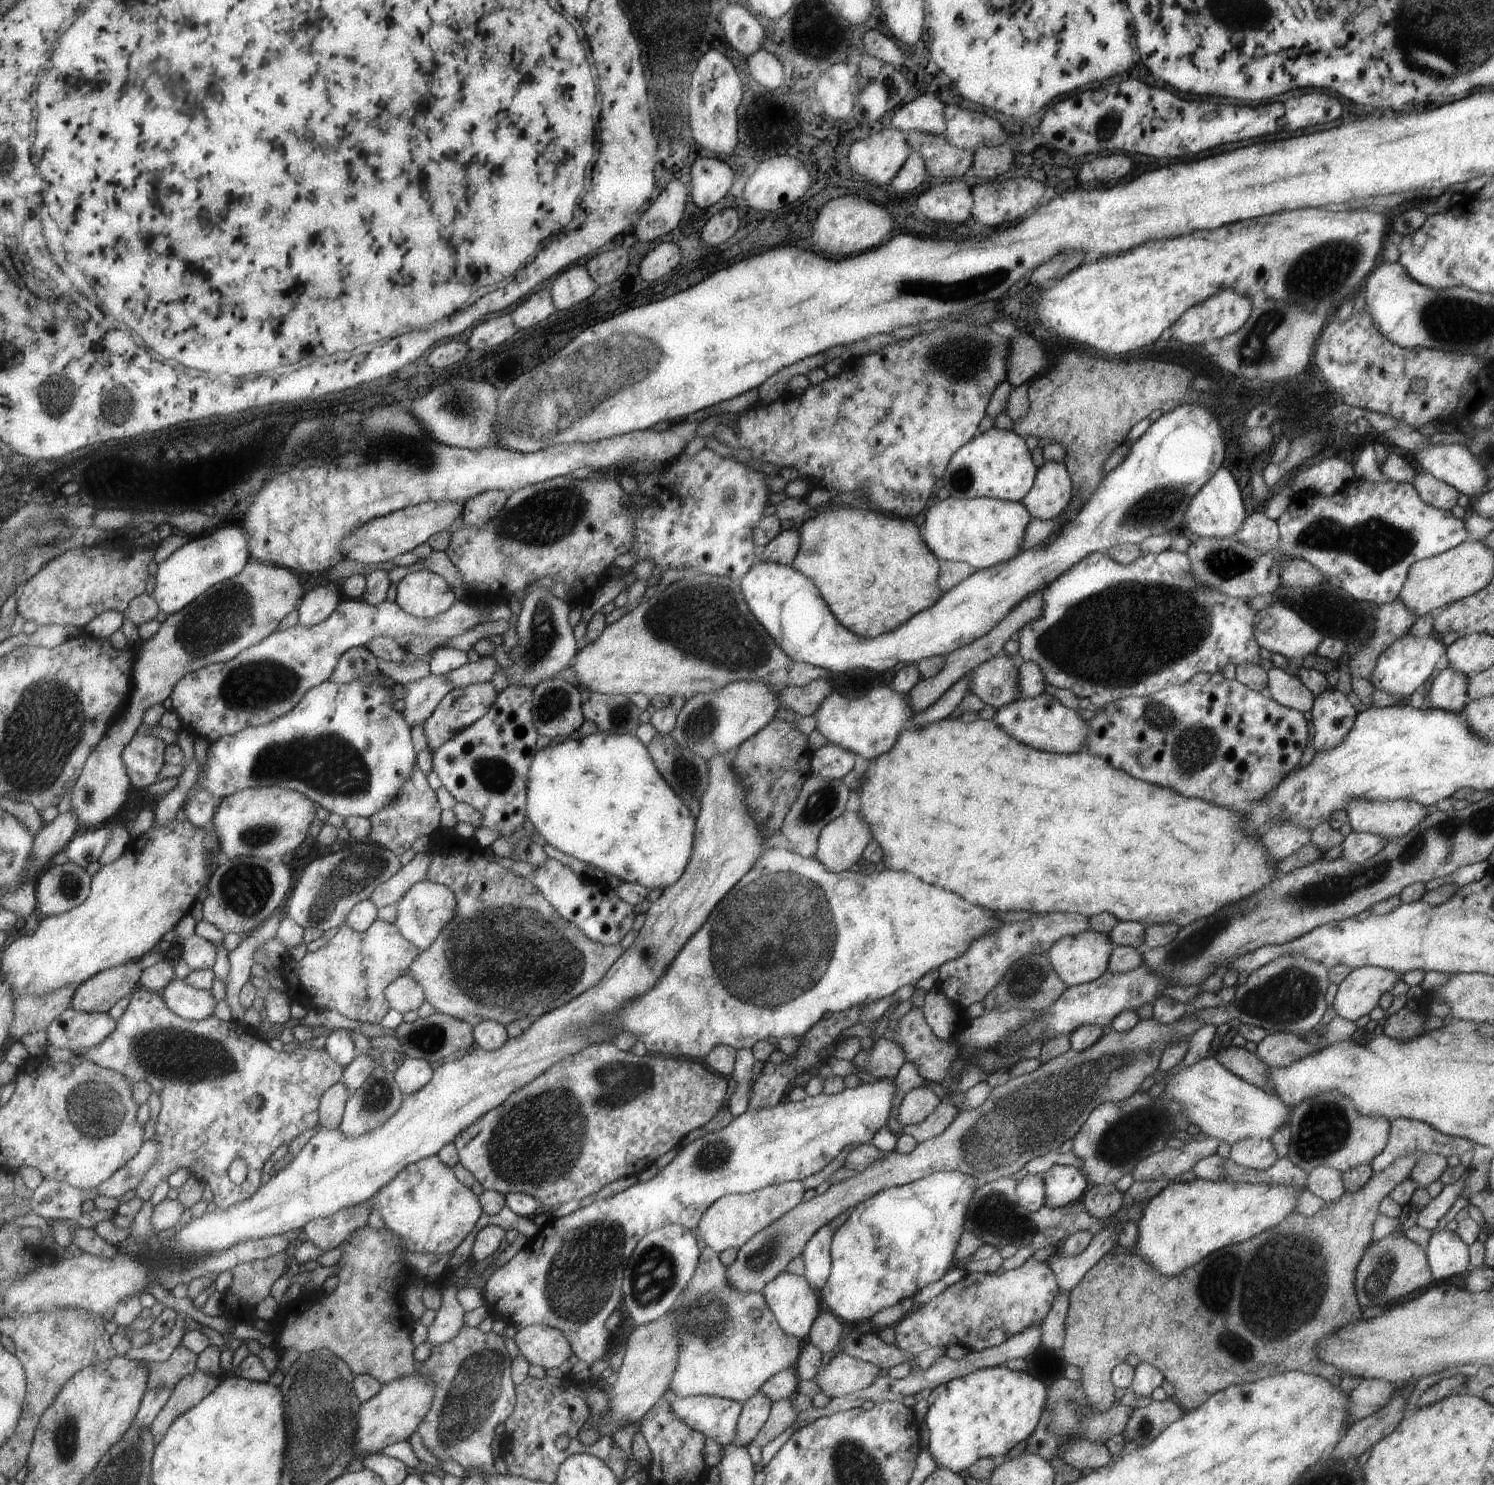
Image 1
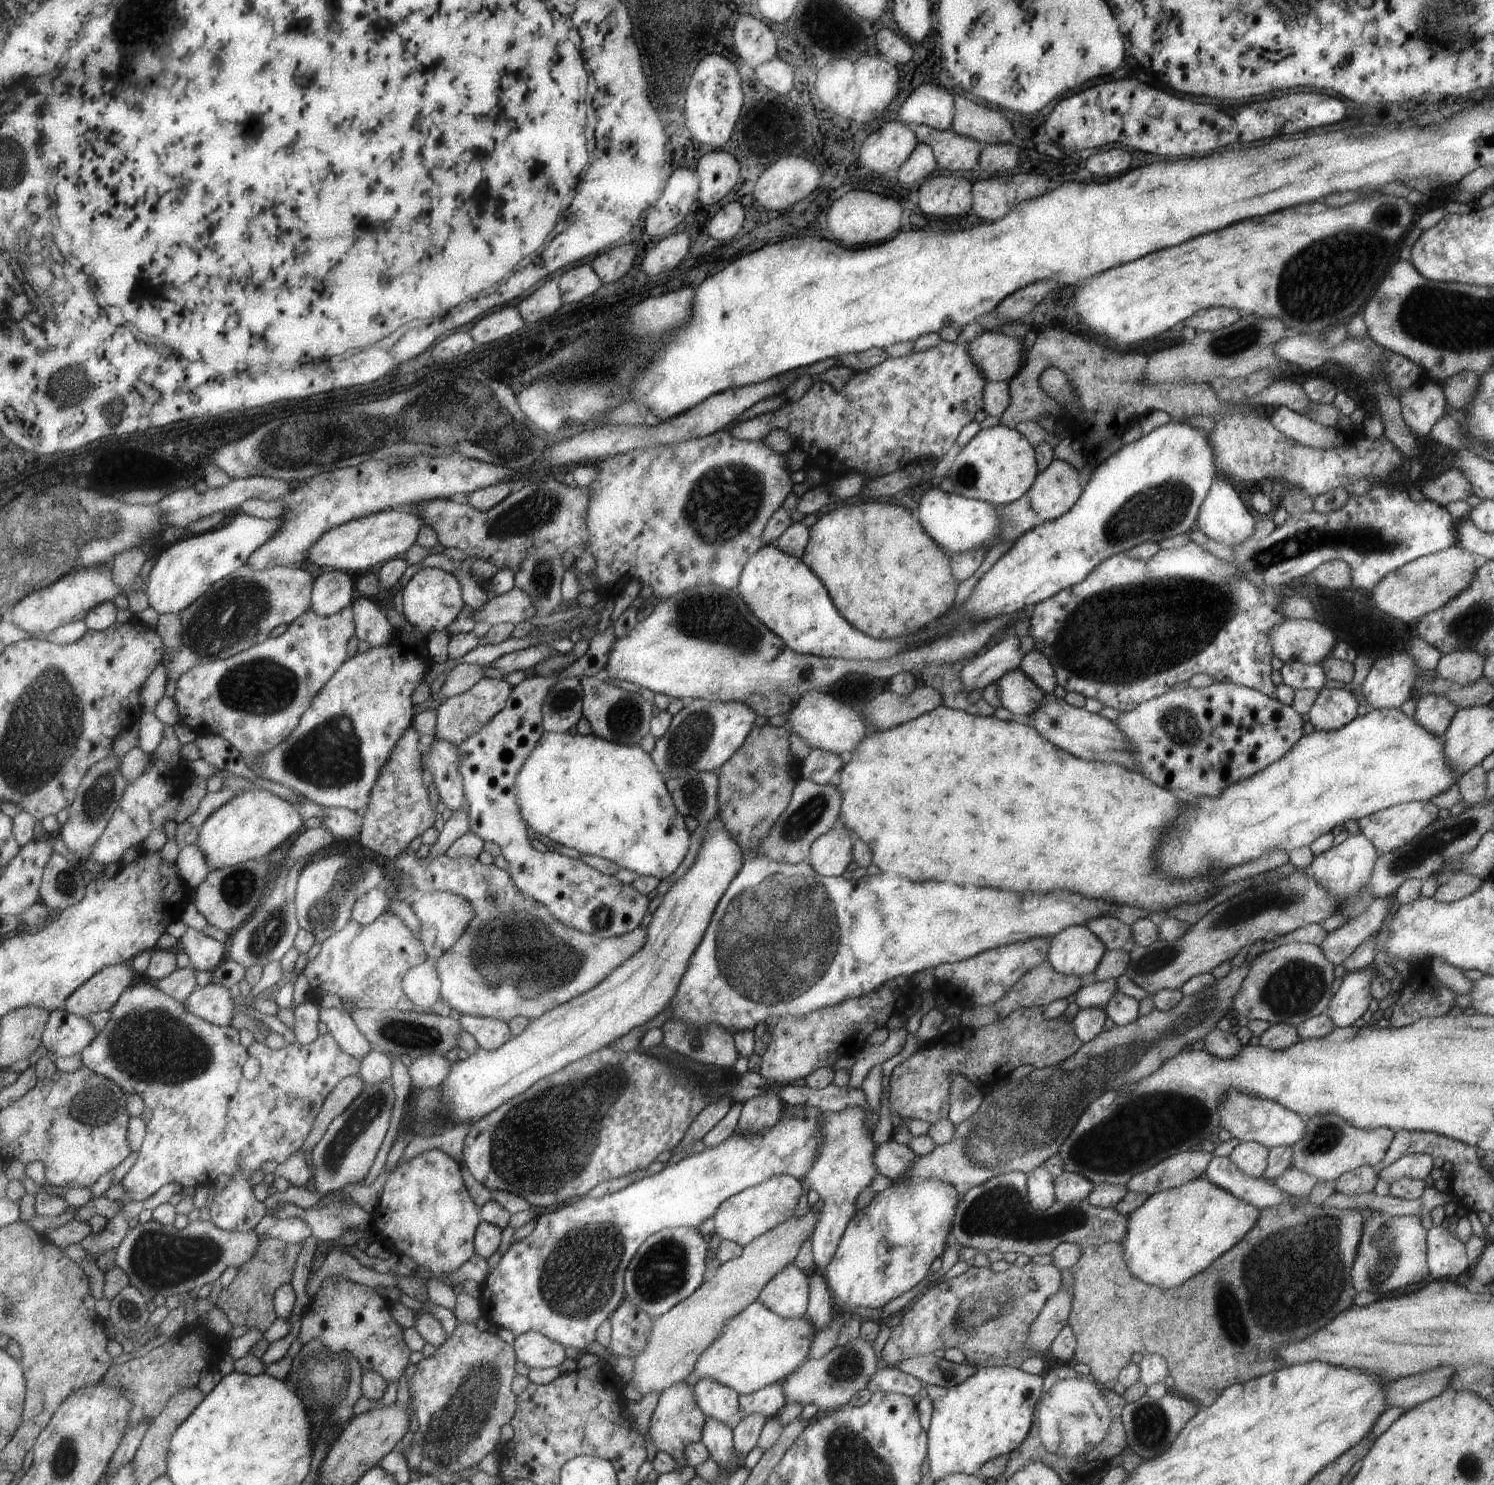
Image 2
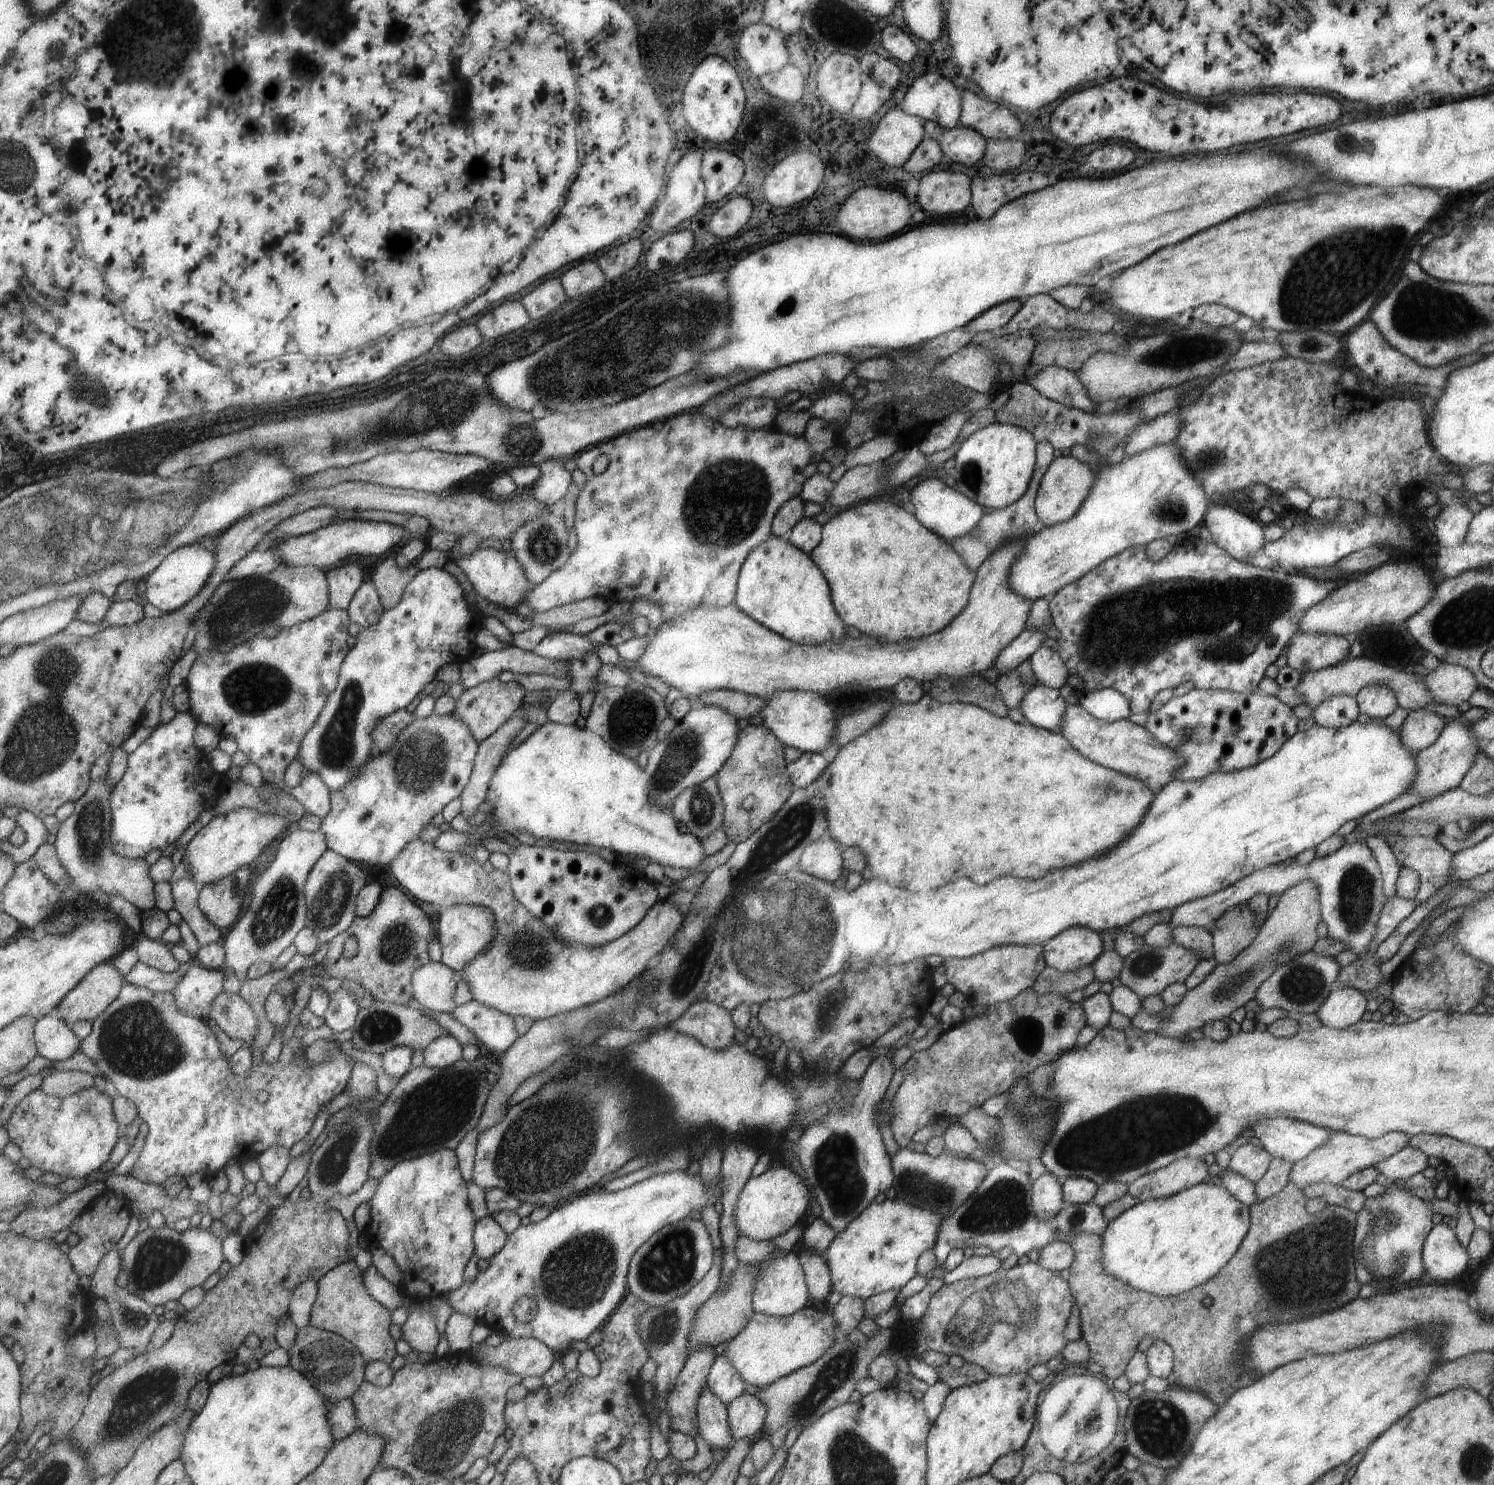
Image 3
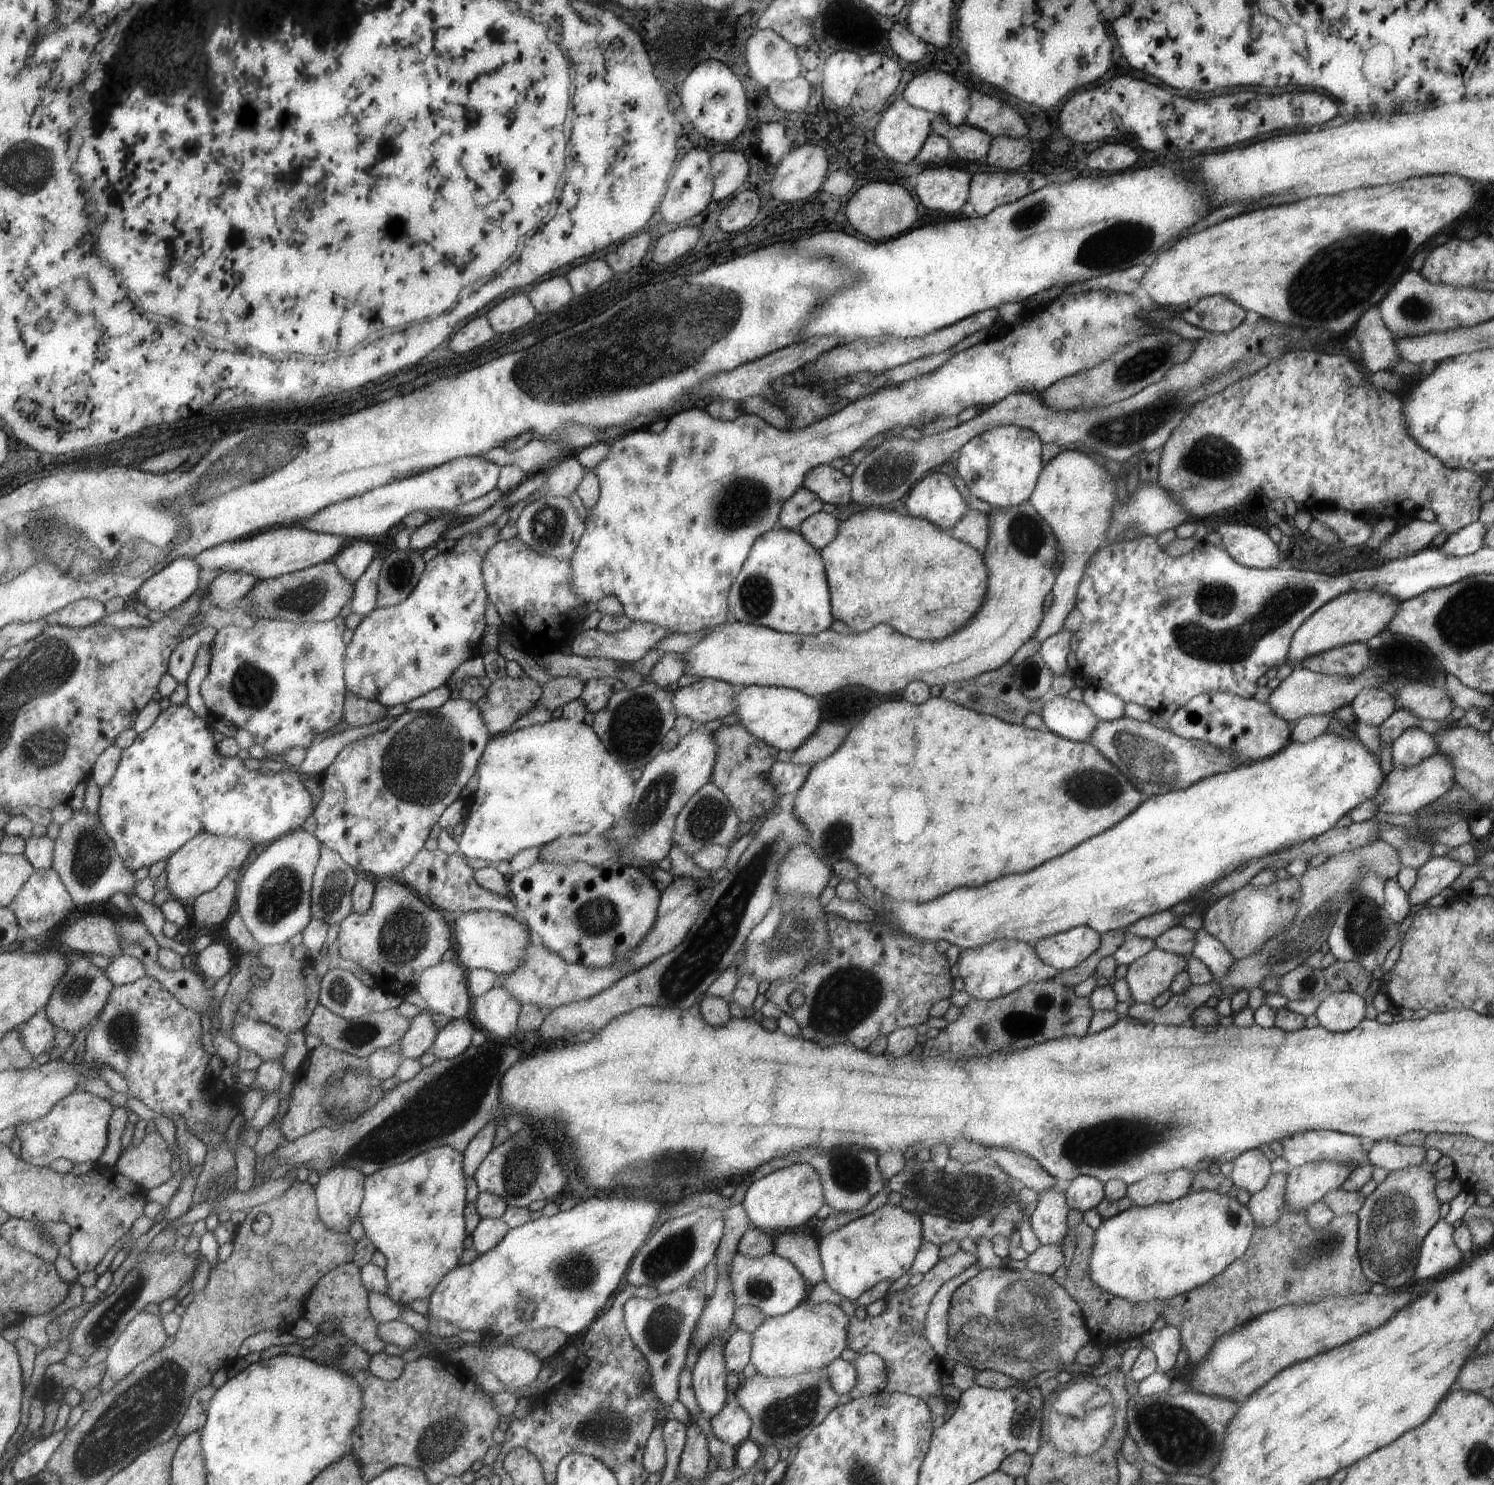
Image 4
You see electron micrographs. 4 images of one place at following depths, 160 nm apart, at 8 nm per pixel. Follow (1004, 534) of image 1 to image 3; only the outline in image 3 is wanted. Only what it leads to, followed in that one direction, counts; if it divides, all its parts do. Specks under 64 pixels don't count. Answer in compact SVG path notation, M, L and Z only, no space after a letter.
M935 472L934 475L921 480L914 488L911 488L908 497L915 507L913 515L918 522L921 522L927 530L934 531L945 542L952 543L955 538L963 537L963 534L973 530L980 520L981 508L977 502L972 502L969 498L963 497L963 494L959 494L957 490L946 486L943 479Z

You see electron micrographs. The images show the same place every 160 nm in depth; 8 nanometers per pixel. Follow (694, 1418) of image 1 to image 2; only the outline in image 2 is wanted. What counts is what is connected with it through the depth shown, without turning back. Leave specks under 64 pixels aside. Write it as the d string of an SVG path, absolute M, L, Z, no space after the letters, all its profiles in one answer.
M700 1378L693 1386L696 1407L705 1417L725 1422L731 1414L738 1411L738 1394L732 1388L720 1385L712 1378Z

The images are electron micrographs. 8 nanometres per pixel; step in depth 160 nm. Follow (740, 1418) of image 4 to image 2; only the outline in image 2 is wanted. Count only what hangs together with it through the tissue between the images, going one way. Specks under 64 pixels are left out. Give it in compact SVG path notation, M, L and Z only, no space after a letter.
M780 1382L744 1395L738 1395L738 1411L742 1418L750 1414L760 1414L767 1419L775 1418L785 1404L785 1395Z

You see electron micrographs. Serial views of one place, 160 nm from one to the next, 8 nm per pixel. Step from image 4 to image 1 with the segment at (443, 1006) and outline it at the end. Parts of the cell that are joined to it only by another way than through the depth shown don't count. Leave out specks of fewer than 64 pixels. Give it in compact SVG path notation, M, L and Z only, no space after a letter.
M411 974L399 977L395 982L387 985L386 997L392 1009L402 1014L409 1010L418 1011L427 1001L425 988Z

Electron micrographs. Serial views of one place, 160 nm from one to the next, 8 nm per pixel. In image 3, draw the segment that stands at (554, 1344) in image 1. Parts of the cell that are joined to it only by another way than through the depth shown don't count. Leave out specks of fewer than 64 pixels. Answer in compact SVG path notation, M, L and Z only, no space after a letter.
M520 1337L517 1339L504 1339L497 1346L489 1344L474 1344L470 1352L473 1358L483 1358L493 1366L503 1366L505 1370L513 1372L522 1378L541 1377L559 1358L538 1339Z

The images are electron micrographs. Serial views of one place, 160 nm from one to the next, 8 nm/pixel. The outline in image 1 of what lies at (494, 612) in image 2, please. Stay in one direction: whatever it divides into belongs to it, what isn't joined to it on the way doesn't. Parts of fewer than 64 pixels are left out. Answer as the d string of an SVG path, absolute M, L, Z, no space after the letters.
M361 599L343 601L327 620L313 626L296 624L294 627L277 631L263 642L244 650L235 658L222 663L213 663L198 671L186 674L179 684L175 685L171 700L175 712L180 716L184 728L194 736L214 743L227 735L234 735L248 726L273 722L289 714L310 692L322 682L332 680L334 670L339 666L341 657L353 647L363 646L375 637L390 636L396 639L401 636L446 636L448 639L472 631L489 618L487 605L477 606L467 600L457 601L446 613L431 619L417 618L415 613L403 610L397 602L383 601L378 605L370 605Z

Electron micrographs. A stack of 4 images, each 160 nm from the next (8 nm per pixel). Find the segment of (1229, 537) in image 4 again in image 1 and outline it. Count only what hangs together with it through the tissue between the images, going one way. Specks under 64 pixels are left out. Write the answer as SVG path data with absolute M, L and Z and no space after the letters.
M1221 465L1189 501L1184 514L1182 530L1191 538L1232 537L1233 533L1241 528L1246 516L1247 512L1245 512L1245 506L1243 506L1241 490L1239 490L1231 472Z

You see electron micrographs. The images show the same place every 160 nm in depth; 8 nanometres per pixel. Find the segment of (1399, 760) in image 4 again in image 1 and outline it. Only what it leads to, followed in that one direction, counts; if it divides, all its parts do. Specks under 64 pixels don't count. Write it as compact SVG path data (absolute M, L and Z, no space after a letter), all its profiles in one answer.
M1447 666L1440 670L1431 682L1427 696L1429 709L1444 710L1453 714L1461 714L1466 705L1467 676Z

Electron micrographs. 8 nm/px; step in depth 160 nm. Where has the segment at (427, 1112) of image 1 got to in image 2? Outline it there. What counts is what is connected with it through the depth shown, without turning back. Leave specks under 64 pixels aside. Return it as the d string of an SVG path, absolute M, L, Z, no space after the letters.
M718 814L702 825L707 830L694 864L670 887L653 911L641 949L591 990L530 1020L519 1036L512 1036L494 1051L479 1047L466 1060L454 1062L443 1082L442 1093L448 1113L452 1114L452 1126L486 1117L548 1074L593 1051L611 1046L616 1038L631 1028L643 1026L665 1010L691 955L701 942L718 900L742 867L741 848L724 829Z

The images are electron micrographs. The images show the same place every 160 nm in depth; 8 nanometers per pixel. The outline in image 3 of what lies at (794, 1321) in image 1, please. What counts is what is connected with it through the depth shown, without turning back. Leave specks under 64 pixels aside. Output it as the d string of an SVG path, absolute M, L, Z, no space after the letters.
M793 1252L763 1264L759 1276L755 1276L755 1279L755 1286L751 1296L752 1310L754 1312L781 1318L794 1314L810 1303L804 1273L797 1256Z

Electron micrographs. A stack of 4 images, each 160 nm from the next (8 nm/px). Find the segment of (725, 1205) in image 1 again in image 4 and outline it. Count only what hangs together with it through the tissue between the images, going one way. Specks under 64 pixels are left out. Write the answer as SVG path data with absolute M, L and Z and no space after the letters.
M791 1164L755 1180L747 1188L742 1202L751 1226L769 1234L805 1224L823 1204L819 1174L806 1164Z

